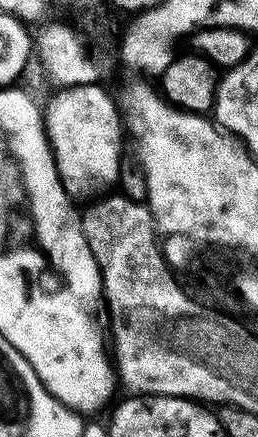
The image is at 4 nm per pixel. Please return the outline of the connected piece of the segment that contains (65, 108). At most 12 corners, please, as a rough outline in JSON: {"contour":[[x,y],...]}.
{"contour":[[94,83],[43,113],[64,193],[120,179],[122,112]]}

